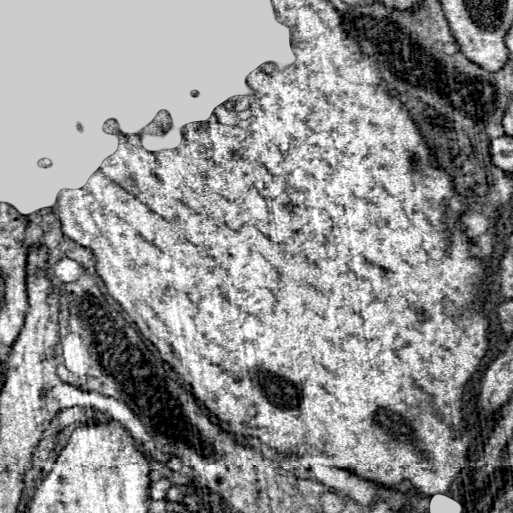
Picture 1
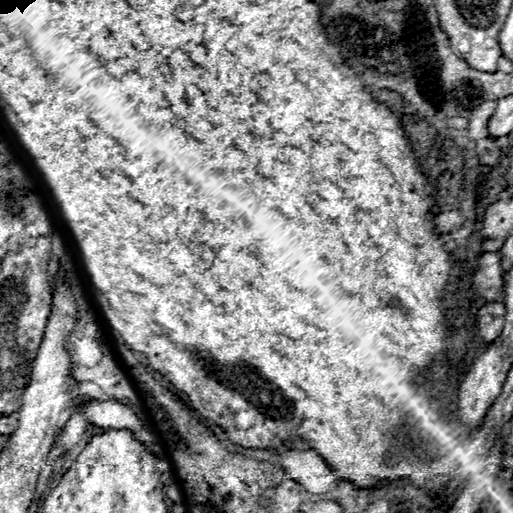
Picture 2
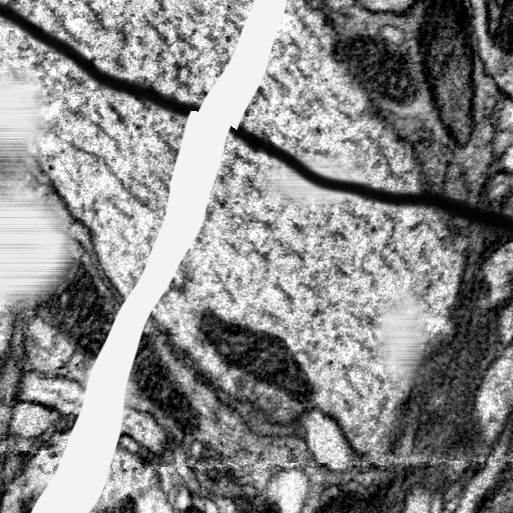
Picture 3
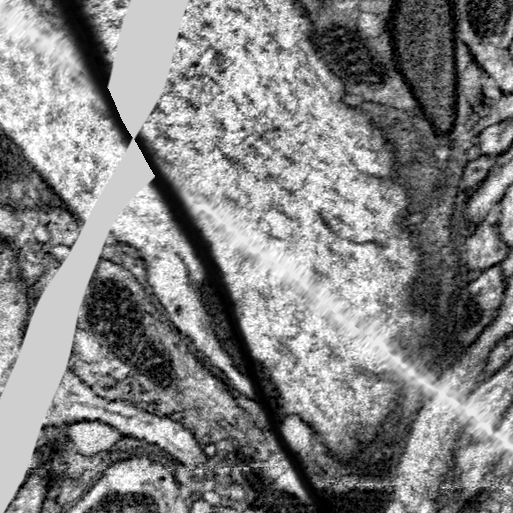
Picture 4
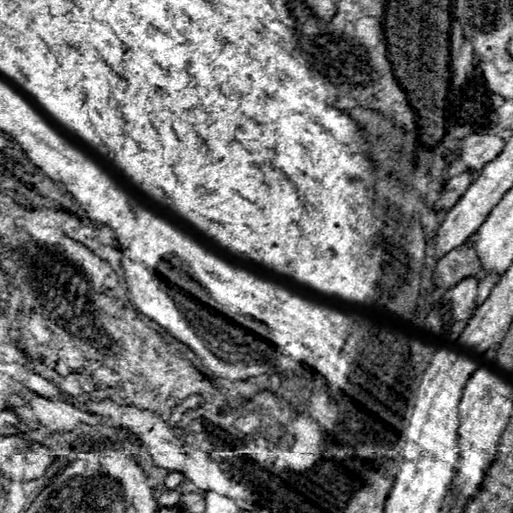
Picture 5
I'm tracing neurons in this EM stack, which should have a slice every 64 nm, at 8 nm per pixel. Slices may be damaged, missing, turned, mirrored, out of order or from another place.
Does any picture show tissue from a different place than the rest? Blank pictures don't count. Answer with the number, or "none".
none

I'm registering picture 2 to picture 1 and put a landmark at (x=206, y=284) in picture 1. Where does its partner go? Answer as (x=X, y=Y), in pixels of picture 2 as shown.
(x=201, y=294)

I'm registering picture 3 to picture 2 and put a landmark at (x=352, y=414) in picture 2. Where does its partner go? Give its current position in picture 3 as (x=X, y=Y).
(x=374, y=399)

